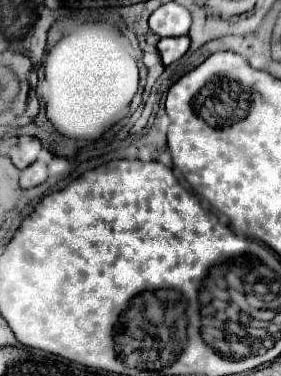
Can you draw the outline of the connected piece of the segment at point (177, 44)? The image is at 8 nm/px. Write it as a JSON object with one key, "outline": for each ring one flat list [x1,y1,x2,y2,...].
{"outline":[[179,36,179,38,161,38,159,40,159,54,163,60,163,66,169,66,171,62,179,60,187,48,189,48,189,38,187,36]]}

